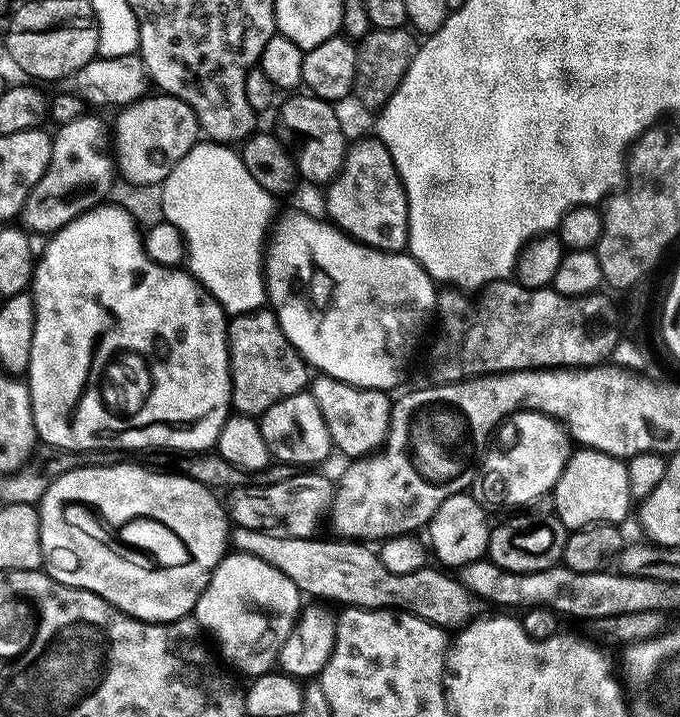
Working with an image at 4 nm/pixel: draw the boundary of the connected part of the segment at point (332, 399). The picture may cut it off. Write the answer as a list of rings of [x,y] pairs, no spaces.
[[[317,375],[311,381],[310,391],[314,402],[318,402],[318,410],[322,410],[322,418],[330,430],[333,449],[347,458],[365,458],[373,455],[377,450],[383,449],[388,439],[388,427],[392,417],[393,401],[388,392],[379,392],[377,388],[359,388],[329,376]]]

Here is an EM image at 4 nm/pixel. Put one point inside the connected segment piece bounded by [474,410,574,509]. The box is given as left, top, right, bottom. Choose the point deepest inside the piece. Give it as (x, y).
(532, 465)

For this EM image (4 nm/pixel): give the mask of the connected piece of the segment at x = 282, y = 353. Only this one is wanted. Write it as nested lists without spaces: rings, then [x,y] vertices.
[[[272,310],[245,312],[229,319],[228,369],[232,379],[232,408],[242,416],[259,418],[274,402],[303,392],[310,384],[308,365],[286,338]]]

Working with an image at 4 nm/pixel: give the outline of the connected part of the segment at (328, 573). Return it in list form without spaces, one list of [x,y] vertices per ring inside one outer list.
[[[233,527],[230,544],[235,551],[262,558],[274,570],[282,570],[305,597],[317,596],[317,601],[333,600],[350,608],[387,608],[409,612],[445,630],[459,630],[477,619],[481,601],[459,580],[452,579],[439,567],[426,566],[414,574],[393,574],[382,566],[379,555],[367,543],[347,539],[278,538],[262,530]]]

